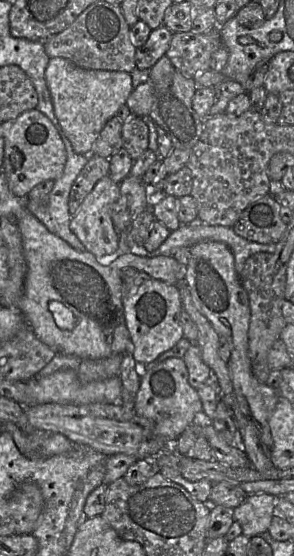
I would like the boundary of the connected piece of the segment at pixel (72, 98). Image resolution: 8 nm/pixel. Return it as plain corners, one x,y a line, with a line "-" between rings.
50,58
45,80
53,102
55,116
77,154
90,155
92,146
105,124
117,115
133,91
128,72
87,70
65,58

